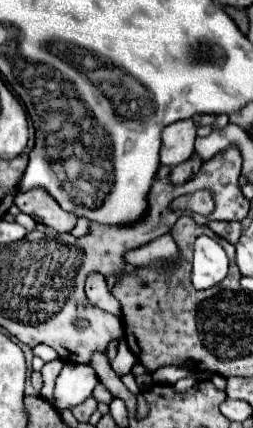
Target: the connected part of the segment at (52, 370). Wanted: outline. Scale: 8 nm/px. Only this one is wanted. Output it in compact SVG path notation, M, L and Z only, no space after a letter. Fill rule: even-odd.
M56 359L56 361L50 361L50 363L44 363L44 367L40 369L42 371L42 377L44 377L44 387L40 391L42 397L46 397L46 401L52 403L52 391L54 391L54 381L56 381L56 375L60 373L62 369L62 359Z

